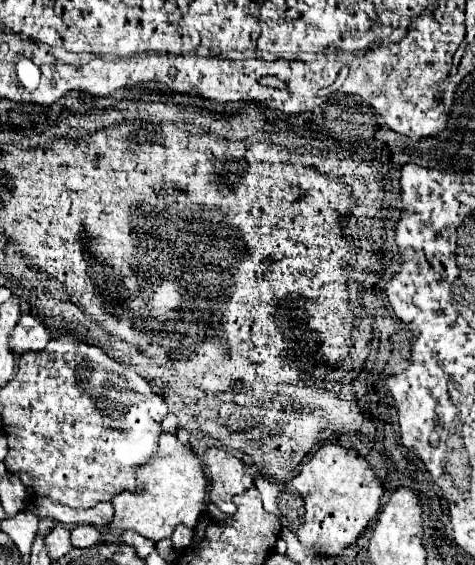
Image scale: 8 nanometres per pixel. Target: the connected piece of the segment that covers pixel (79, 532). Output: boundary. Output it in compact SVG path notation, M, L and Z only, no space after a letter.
M75 526L71 530L71 542L75 548L89 548L101 542L101 532L95 526Z

